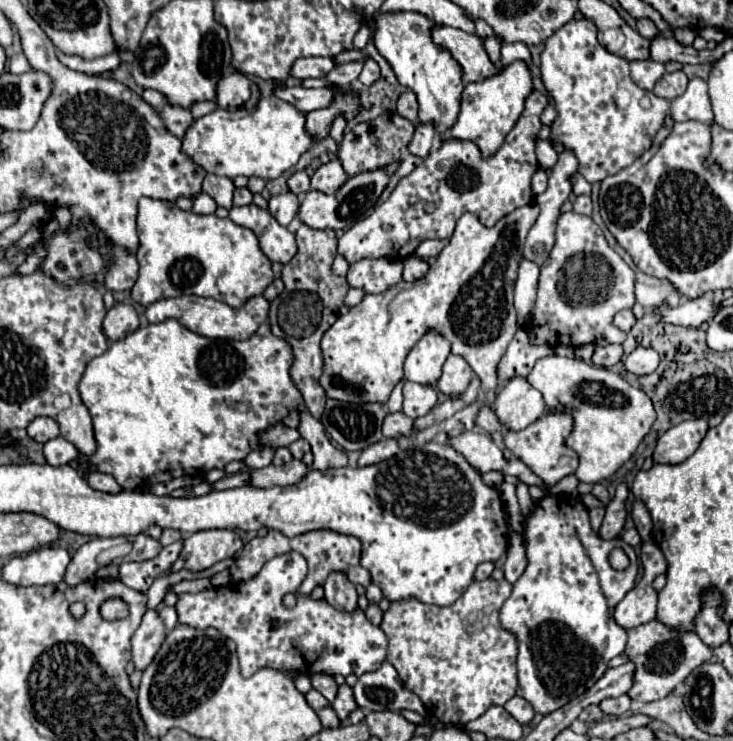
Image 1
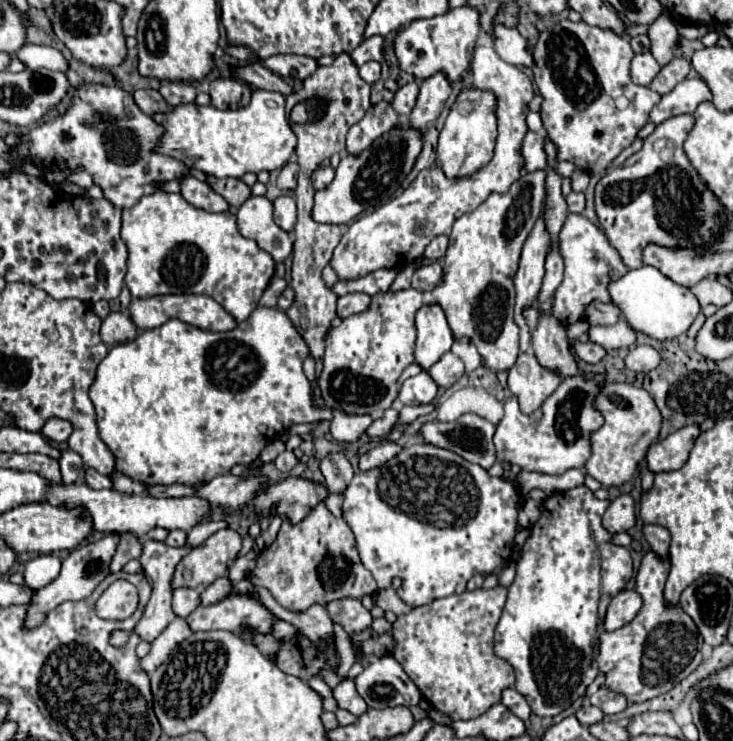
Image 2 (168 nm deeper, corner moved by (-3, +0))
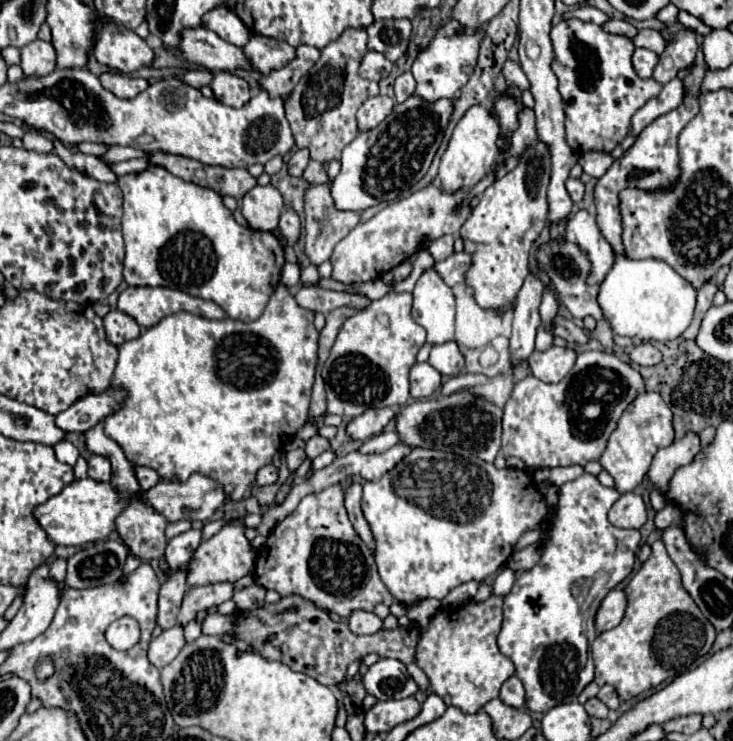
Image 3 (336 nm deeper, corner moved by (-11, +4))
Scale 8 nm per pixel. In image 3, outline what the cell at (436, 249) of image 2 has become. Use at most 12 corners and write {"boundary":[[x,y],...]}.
{"boundary":[[452,236],[436,238],[428,246],[432,258],[442,262],[454,252]]}

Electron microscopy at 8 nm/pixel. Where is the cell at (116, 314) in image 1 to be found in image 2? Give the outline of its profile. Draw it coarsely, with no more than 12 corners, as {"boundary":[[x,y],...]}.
{"boundary":[[110,312],[102,320],[106,346],[130,342],[138,328],[128,314]]}

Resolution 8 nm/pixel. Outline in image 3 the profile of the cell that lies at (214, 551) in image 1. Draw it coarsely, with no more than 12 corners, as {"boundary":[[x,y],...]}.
{"boundary":[[224,526],[188,564],[188,586],[236,582],[254,570],[244,528]]}

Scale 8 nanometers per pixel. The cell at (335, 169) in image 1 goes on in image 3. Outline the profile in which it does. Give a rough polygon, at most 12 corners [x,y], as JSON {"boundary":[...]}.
{"boundary":[[310,160],[302,178],[310,184],[328,182],[324,166]]}

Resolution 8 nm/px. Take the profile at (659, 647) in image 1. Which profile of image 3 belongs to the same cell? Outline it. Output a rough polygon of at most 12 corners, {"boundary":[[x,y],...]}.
{"boundary":[[662,540],[592,642],[630,700],[690,670],[716,630]]}

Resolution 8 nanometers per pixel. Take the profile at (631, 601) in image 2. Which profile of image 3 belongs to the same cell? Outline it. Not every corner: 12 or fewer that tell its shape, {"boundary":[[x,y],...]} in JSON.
{"boundary":[[610,590],[594,620],[596,632],[618,626],[626,610],[624,592]]}

